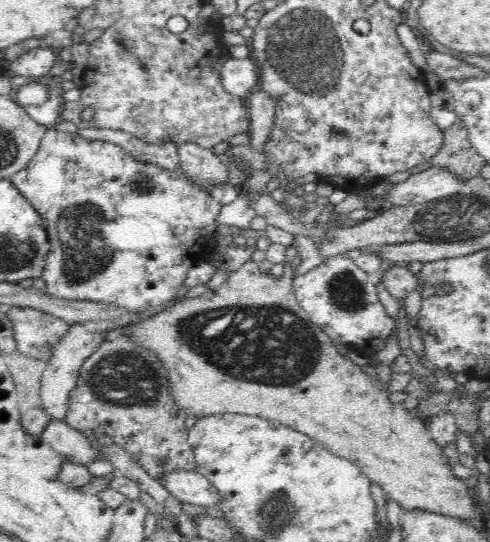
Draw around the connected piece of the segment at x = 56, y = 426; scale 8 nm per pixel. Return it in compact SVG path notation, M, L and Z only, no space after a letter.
M51 419L41 435L55 452L70 457L70 463L88 465L100 456L84 434L64 421Z

